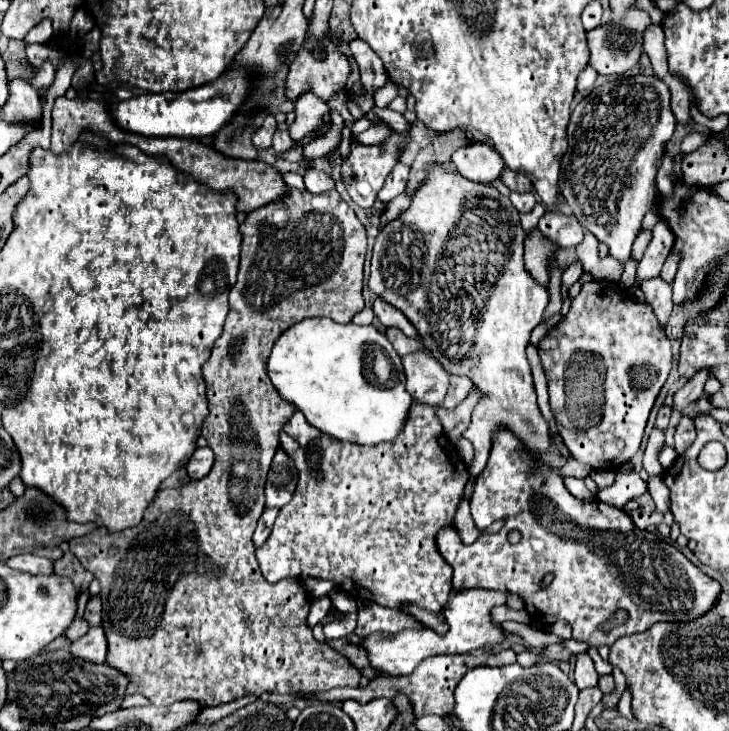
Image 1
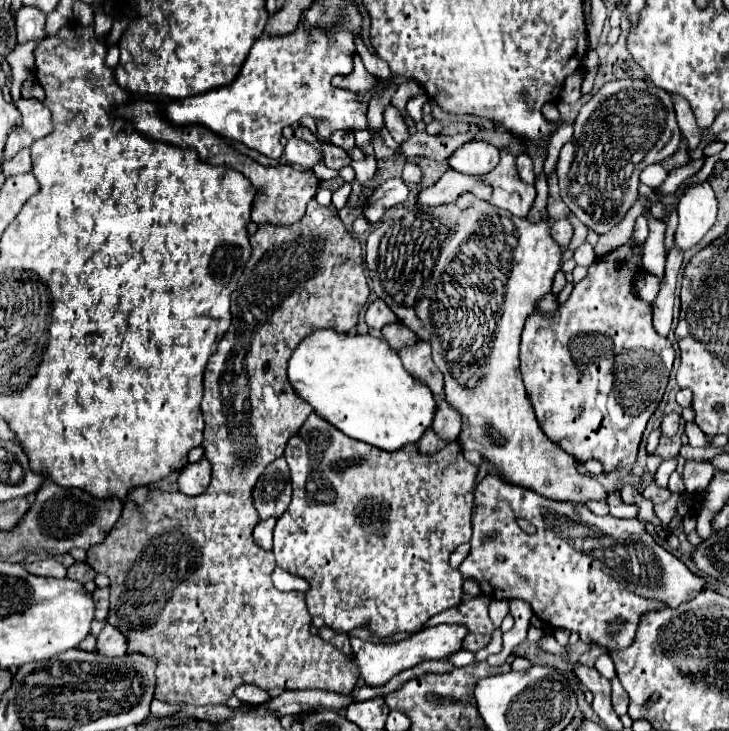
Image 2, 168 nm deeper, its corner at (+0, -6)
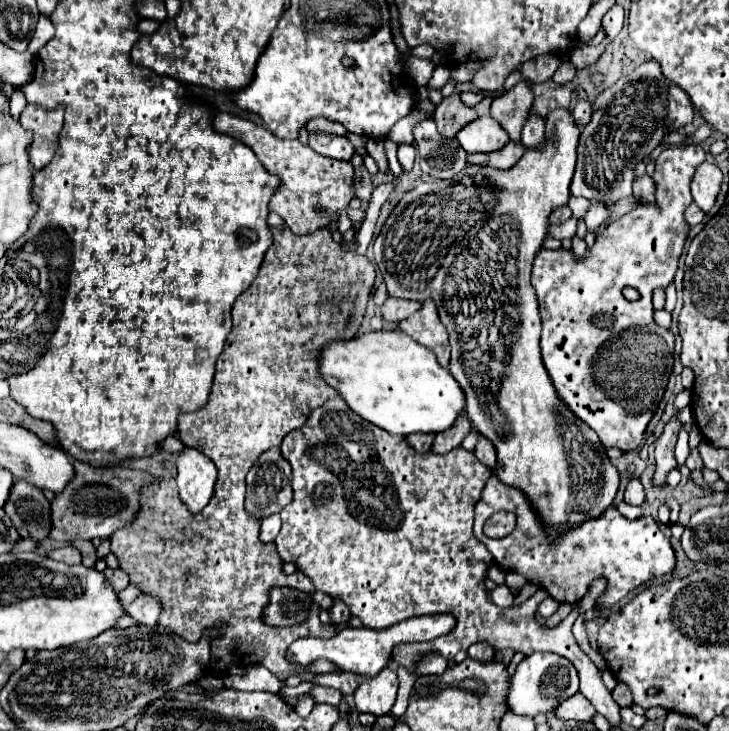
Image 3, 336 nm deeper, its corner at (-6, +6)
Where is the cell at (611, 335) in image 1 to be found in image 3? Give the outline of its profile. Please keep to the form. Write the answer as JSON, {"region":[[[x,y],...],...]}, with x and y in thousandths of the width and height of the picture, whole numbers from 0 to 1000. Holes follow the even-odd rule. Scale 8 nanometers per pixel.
{"region":[[[916,200],[900,216],[900,233],[894,246],[900,252],[900,274],[894,279],[875,279],[867,290],[837,304],[831,315],[815,328],[812,339],[804,342],[801,353],[790,353],[785,342],[749,342],[743,339],[735,347],[730,367],[730,391],[738,402],[741,432],[743,432],[743,492],[752,503],[752,512],[768,539],[768,544],[785,558],[798,577],[804,577],[826,602],[831,613],[850,613],[864,618],[878,610],[883,588],[894,575],[903,550],[911,542],[916,514],[925,495],[925,457],[914,449],[905,449],[894,438],[894,399],[897,394],[914,394],[930,369],[930,353],[936,347],[947,309],[938,301],[938,287],[949,276],[947,249],[952,233],[960,222],[968,219],[963,200]],[[872,394],[878,399],[875,410],[861,410],[853,397]],[[823,473],[831,473],[831,512],[820,512],[815,487]]]}

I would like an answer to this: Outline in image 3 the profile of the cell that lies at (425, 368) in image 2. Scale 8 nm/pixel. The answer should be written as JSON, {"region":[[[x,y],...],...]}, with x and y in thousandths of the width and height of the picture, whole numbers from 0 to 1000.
{"region":[[[593,408],[579,413],[579,421],[571,424],[565,432],[551,438],[546,443],[549,451],[554,451],[560,460],[565,460],[571,468],[582,471],[593,482],[598,482],[601,495],[606,503],[615,503],[617,495],[617,473],[615,473],[615,451],[604,440],[604,432],[598,427],[598,416]]]}

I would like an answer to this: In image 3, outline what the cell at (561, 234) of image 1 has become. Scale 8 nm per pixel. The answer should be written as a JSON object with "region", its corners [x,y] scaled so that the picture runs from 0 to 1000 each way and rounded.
{"region":[[[779,282],[760,285],[760,287],[757,287],[757,293],[752,295],[752,304],[754,304],[754,306],[771,306],[771,304],[776,304],[782,295],[785,295],[785,290],[782,290],[782,285],[779,285]]]}

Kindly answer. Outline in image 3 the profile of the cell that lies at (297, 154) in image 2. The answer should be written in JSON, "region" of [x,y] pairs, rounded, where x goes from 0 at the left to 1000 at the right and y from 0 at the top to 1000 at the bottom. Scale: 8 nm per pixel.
{"region":[[[428,183],[422,197],[436,211],[450,213],[450,216],[461,216],[461,219],[483,219],[483,213],[488,208],[477,189],[458,186],[458,183]]]}

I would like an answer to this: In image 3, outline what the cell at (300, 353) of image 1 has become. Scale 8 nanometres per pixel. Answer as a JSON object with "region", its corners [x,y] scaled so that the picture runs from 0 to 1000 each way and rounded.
{"region":[[[549,451],[505,454],[505,457],[491,457],[477,468],[450,471],[439,487],[439,512],[453,528],[464,534],[464,539],[488,566],[516,580],[519,585],[546,596],[560,596],[565,591],[584,591],[584,594],[609,591],[620,585],[626,572],[639,561],[639,542],[626,517],[601,498],[598,484],[593,479],[582,476],[579,471],[571,471],[571,465],[565,465]]]}

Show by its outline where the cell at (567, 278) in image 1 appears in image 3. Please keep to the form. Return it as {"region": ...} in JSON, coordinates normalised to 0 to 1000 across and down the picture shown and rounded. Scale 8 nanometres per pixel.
{"region":[[[812,276],[809,285],[807,285],[807,290],[804,290],[804,295],[801,295],[807,315],[823,309],[823,306],[829,304],[829,298],[831,298],[831,285],[829,285],[829,279],[823,279],[823,276]]]}

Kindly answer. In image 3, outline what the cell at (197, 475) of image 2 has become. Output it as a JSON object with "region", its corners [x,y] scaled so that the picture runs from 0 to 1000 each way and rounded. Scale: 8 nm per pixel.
{"region":[[[252,613],[241,628],[240,654],[247,684],[263,703],[274,703],[288,687],[296,662],[296,635],[266,613]]]}

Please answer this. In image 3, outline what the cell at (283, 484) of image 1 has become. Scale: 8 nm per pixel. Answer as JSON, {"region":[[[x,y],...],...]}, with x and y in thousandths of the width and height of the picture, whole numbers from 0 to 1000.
{"region":[[[370,613],[357,621],[337,651],[335,695],[354,711],[381,703],[401,687],[401,643],[384,613]]]}

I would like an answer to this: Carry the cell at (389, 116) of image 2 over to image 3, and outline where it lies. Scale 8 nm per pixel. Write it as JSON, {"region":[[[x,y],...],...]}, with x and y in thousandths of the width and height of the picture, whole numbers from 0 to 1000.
{"region":[[[593,161],[576,167],[568,175],[568,189],[576,211],[576,230],[582,238],[595,244],[620,244],[639,230],[639,208],[631,202],[628,192],[606,189],[598,181],[598,167]]]}

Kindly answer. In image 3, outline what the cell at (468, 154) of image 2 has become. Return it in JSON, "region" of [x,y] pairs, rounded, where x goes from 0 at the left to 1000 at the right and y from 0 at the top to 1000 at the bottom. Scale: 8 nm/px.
{"region":[[[672,159],[667,161],[653,161],[650,167],[639,170],[628,183],[628,194],[642,211],[650,208],[680,208],[697,197],[697,183],[694,178],[675,164]]]}

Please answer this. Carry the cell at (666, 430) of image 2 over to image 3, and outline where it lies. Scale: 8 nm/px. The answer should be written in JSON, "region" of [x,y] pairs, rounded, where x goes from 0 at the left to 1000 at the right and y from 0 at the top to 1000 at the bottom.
{"region":[[[922,572],[908,596],[900,602],[900,643],[897,643],[897,651],[894,651],[894,665],[897,668],[911,668],[914,665],[914,651],[919,643],[930,640],[930,632],[925,627],[925,610],[927,610],[927,599],[930,599],[930,591],[933,591],[936,580]]]}

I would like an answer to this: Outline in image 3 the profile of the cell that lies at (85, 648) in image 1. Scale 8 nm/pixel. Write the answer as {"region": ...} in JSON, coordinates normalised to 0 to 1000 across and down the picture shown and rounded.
{"region":[[[192,813],[178,829],[176,829],[176,843],[187,845],[192,854],[198,856],[211,856],[217,851],[217,843],[219,843],[219,834],[222,826],[214,815],[206,815],[206,813]]]}

